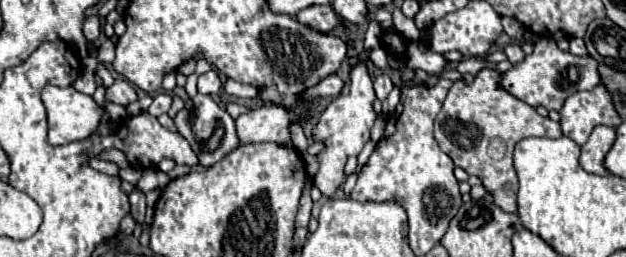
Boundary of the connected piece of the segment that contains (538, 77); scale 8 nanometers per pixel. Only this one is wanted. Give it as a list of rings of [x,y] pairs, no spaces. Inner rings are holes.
[[[541,37],[533,53],[527,55],[521,63],[515,63],[509,71],[501,75],[499,85],[513,97],[525,101],[531,107],[545,107],[545,109],[555,109],[559,111],[563,107],[563,101],[571,97],[575,91],[585,91],[593,89],[599,85],[599,73],[597,73],[597,61],[593,57],[575,57],[569,51],[561,51],[555,45],[555,39],[551,37]]]

